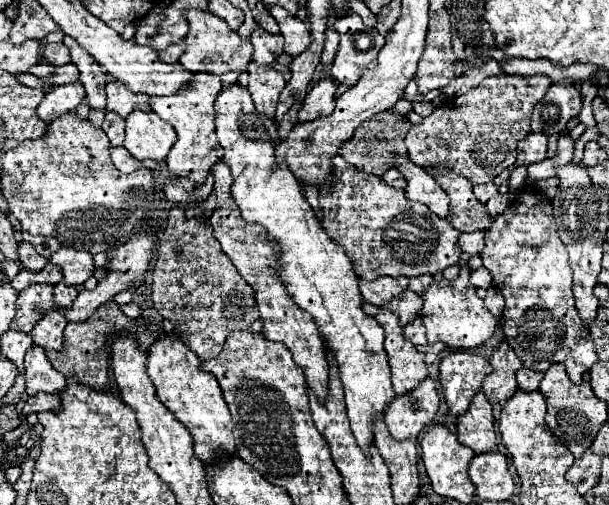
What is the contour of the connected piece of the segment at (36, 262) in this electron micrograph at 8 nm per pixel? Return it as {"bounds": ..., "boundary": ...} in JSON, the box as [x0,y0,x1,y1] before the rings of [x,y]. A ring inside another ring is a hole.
{"bounds":[19,241,47,271],"boundary":[[[25,241],[19,243],[19,259],[25,265],[25,269],[31,269],[31,271],[39,271],[39,269],[43,269],[43,263],[47,263],[47,259],[41,257],[35,251],[35,247],[31,243],[25,243]]]}

